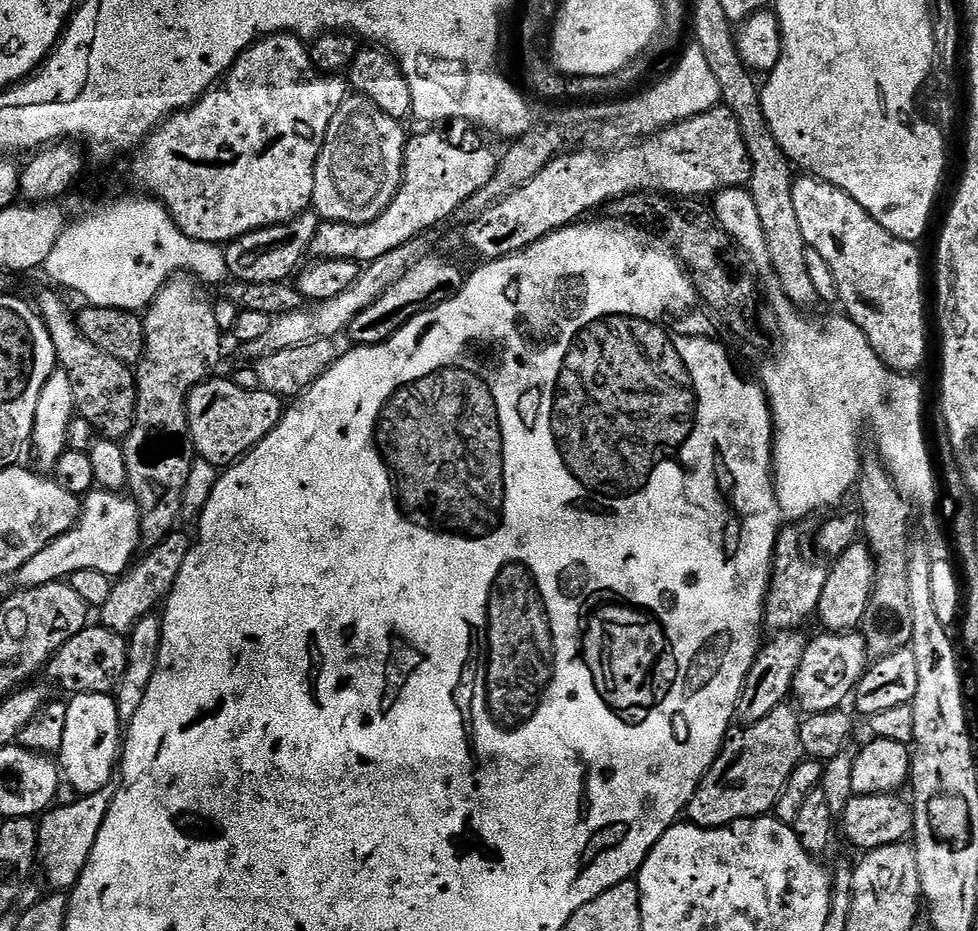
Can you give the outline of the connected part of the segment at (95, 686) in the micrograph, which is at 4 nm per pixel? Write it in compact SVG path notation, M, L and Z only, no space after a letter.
M103 626L82 629L59 648L46 665L46 673L67 694L107 692L115 689L128 665L128 642L121 633Z

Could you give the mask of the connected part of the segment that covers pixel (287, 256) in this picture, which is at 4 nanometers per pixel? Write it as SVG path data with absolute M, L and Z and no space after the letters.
M309 210L293 220L287 220L284 224L259 228L239 236L224 248L229 277L241 284L287 281L301 267L300 259L303 258L304 252L306 256L311 249L314 230L318 230L320 223L315 211Z

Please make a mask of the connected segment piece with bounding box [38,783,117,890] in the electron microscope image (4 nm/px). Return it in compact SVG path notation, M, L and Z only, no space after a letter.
M107 784L92 795L79 797L72 804L53 807L39 817L40 849L38 851L38 868L44 871L44 880L52 890L70 890L78 882L82 870L92 859L94 842L98 830L112 805L117 785Z

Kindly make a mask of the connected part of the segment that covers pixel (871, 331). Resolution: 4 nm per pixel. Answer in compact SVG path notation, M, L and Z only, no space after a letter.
M807 174L793 179L792 193L794 194L794 211L798 214L798 223L802 226L802 238L806 238L808 247L818 250L818 254L822 254L822 258L826 258L826 266L830 266L830 274L834 274L834 282L836 283L836 295L839 303L844 303L843 311L848 319L853 320L857 326L866 334L868 345L878 354L878 358L886 367L891 368L897 374L916 374L916 371L924 364L924 359L928 356L928 320L930 324L930 316L924 313L924 264L920 261L920 252L915 243L910 240L903 240L894 234L890 234L890 230L886 230L881 224L871 216L866 210L862 210L862 206L858 206L858 202L854 202L854 198L850 198L850 194L846 194L838 186L834 186L825 180L817 180L815 176Z

